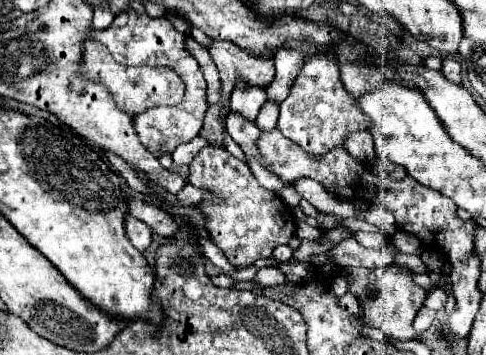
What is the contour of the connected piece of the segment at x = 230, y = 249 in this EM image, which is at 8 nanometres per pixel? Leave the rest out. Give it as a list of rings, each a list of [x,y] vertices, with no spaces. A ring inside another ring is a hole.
[[[203,148],[189,164],[187,180],[205,190],[199,208],[205,216],[209,238],[221,248],[231,266],[247,268],[257,258],[269,258],[275,246],[287,244],[295,235],[296,220],[289,206],[279,200],[277,194],[265,190],[255,180],[249,166],[231,156],[225,148]]]

